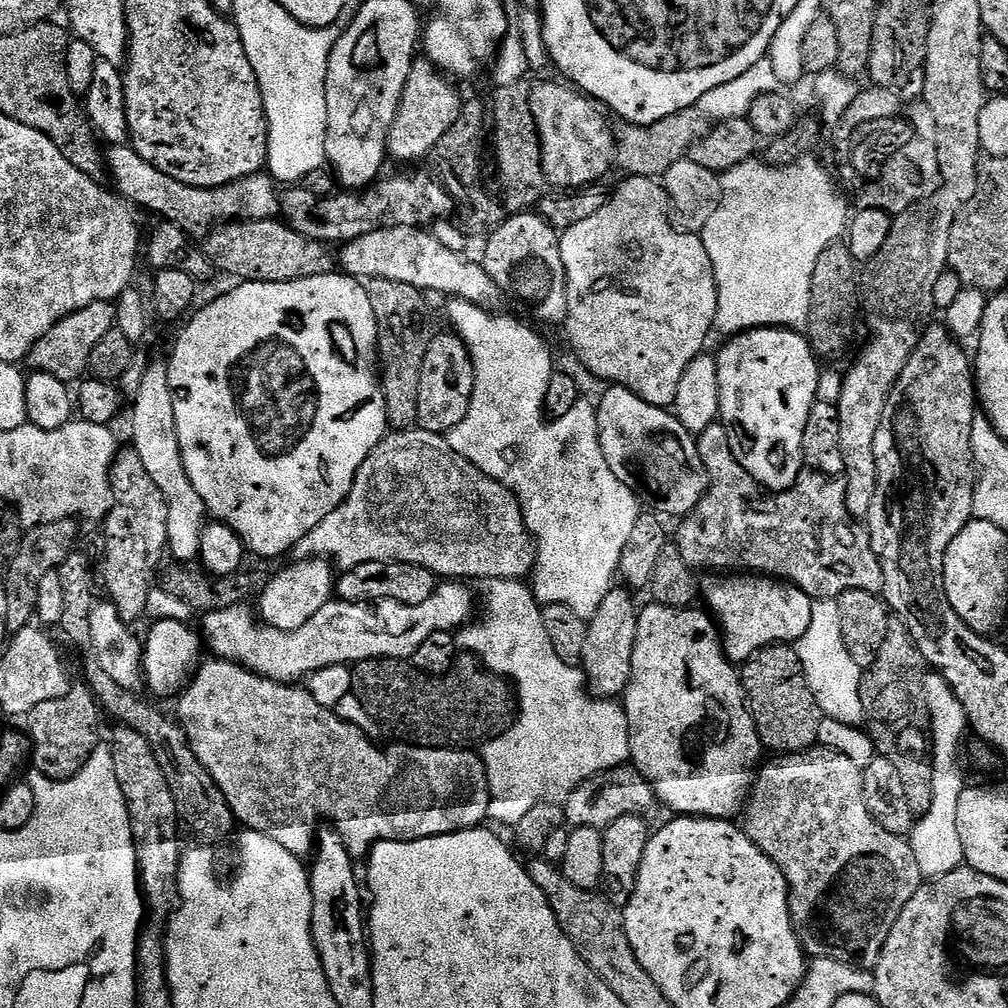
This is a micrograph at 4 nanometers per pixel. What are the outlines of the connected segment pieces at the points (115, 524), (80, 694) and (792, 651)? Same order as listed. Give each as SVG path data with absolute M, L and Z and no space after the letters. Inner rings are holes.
M132 446L117 451L116 460L112 464L112 499L114 506L109 510L104 527L104 584L108 587L107 599L118 610L123 620L135 622L139 616L143 617L147 610L147 596L154 587L152 575L160 564L160 559L166 556L168 547L168 507L166 498L162 498L162 490L154 486L150 474L142 466L142 458L138 456Z
M73 683L62 698L50 699L34 706L26 717L26 732L32 749L35 771L51 780L64 781L78 775L100 747L102 709L87 683Z
M774 644L745 660L739 669L744 702L760 735L760 743L772 754L806 752L817 747L822 713L802 670L795 647Z

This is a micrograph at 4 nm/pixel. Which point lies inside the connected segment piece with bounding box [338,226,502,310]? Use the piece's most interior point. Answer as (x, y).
(413, 255)

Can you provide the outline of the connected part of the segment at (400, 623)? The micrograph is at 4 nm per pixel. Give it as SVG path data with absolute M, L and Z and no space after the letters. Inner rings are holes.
M444 582L437 587L435 594L426 598L426 602L418 602L418 606L400 604L396 600L378 600L371 606L368 604L351 604L339 598L329 600L306 626L298 626L298 630L278 630L258 619L257 613L248 609L247 603L235 604L229 608L203 613L204 628L202 640L213 657L228 660L232 664L240 664L265 676L268 680L281 682L300 682L312 673L335 664L355 666L363 660L382 659L407 661L415 654L422 642L425 642L436 631L452 632L467 625L472 616L472 592L467 583Z

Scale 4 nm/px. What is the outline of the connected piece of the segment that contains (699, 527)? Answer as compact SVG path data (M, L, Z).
M717 422L706 426L706 430L696 436L696 445L698 446L698 454L700 455L702 466L708 475L708 488L704 491L704 497L698 502L698 506L694 506L694 510L679 521L680 529L674 532L676 549L682 554L682 559L686 561L686 566L690 566L693 570L701 570L700 568L724 568L720 570L739 570L744 574L771 576L789 584L795 584L807 596L811 596L813 601L836 600L842 593L849 592L850 590L866 590L867 592L875 592L877 594L883 593L884 575L882 574L882 566L878 562L878 554L874 554L874 546L872 545L872 539L867 527L857 517L852 516L846 506L846 486L840 476L827 476L821 472L804 470L801 471L800 477L785 492L769 492L767 488L763 488L740 465L738 458L734 458L734 450L730 450L730 434L726 434L723 424Z

